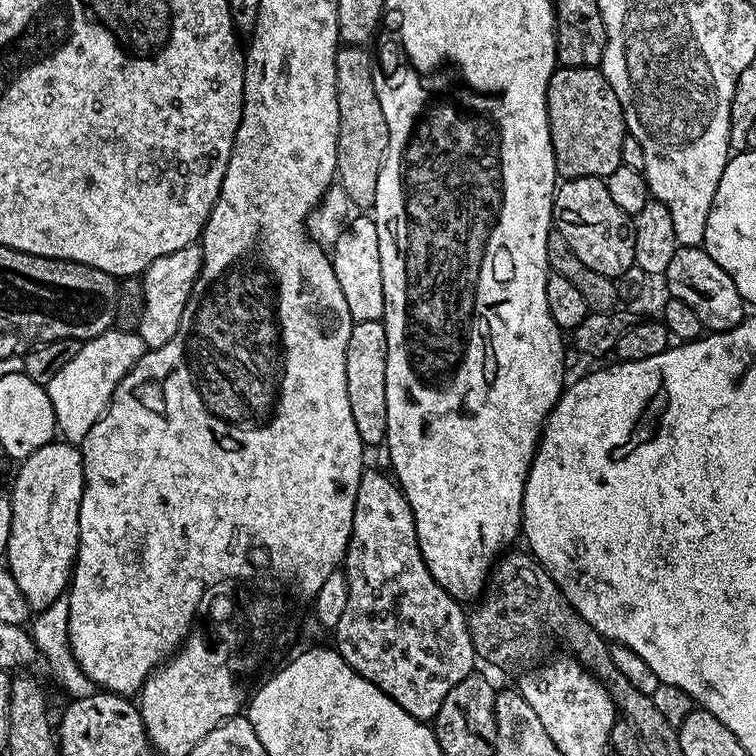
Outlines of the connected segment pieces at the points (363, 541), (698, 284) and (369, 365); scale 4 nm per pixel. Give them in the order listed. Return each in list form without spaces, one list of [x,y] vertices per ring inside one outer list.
[[[366,470],[360,476],[358,494],[354,502],[352,533],[350,534],[350,542],[348,543],[348,552],[344,555],[342,571],[348,580],[348,597],[346,598],[346,610],[343,611],[342,619],[338,622],[338,626],[334,630],[334,636],[336,636],[334,647],[336,651],[339,652],[341,658],[351,668],[358,674],[362,674],[362,678],[374,682],[374,686],[378,686],[378,690],[382,690],[391,700],[398,702],[398,706],[402,706],[402,710],[406,710],[406,714],[410,714],[416,720],[431,721],[436,717],[438,710],[442,706],[442,698],[446,698],[446,694],[450,694],[450,690],[454,690],[454,686],[458,686],[458,682],[462,682],[462,678],[473,675],[475,668],[472,667],[478,664],[478,657],[470,638],[468,617],[465,609],[460,609],[463,608],[461,601],[456,600],[446,590],[442,590],[442,586],[438,586],[438,582],[434,582],[434,578],[422,558],[422,550],[418,546],[418,534],[414,526],[414,514],[410,510],[408,500],[404,497],[404,492],[400,489],[399,484],[387,471],[384,473]]]
[[[677,247],[662,280],[668,283],[667,295],[678,302],[686,302],[686,306],[698,314],[708,332],[725,332],[744,321],[746,301],[738,294],[734,278],[730,278],[730,274],[726,274],[726,270],[722,270],[722,266],[718,266],[718,262],[714,262],[703,247]]]
[[[381,321],[355,322],[346,346],[346,394],[350,394],[350,414],[358,426],[358,438],[365,446],[383,445],[386,426],[386,330]]]

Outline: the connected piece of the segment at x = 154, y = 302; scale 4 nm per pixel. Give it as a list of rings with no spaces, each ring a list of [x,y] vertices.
[[[199,243],[174,250],[174,254],[162,254],[142,274],[142,307],[138,321],[138,331],[145,349],[166,346],[182,322],[182,310],[192,293],[194,282],[200,273]]]

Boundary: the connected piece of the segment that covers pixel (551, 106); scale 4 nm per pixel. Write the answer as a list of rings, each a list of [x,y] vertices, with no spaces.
[[[557,67],[548,83],[548,125],[550,126],[550,142],[554,146],[556,171],[561,177],[570,180],[583,176],[606,178],[610,174],[614,174],[614,170],[620,167],[622,142],[626,135],[624,111],[610,82],[606,82],[603,71],[599,67]]]

